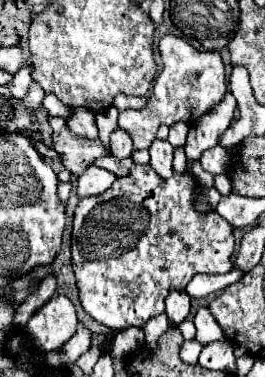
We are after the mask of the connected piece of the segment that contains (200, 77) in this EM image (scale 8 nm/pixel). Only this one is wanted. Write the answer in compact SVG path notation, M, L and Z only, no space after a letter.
M165 35L159 41L159 53L163 69L155 79L149 103L143 109L127 109L119 113L119 127L129 133L135 149L147 149L155 139L159 125L173 125L177 121L191 123L201 117L201 113L213 109L213 105L227 93L225 67L217 51L199 51L175 35Z

